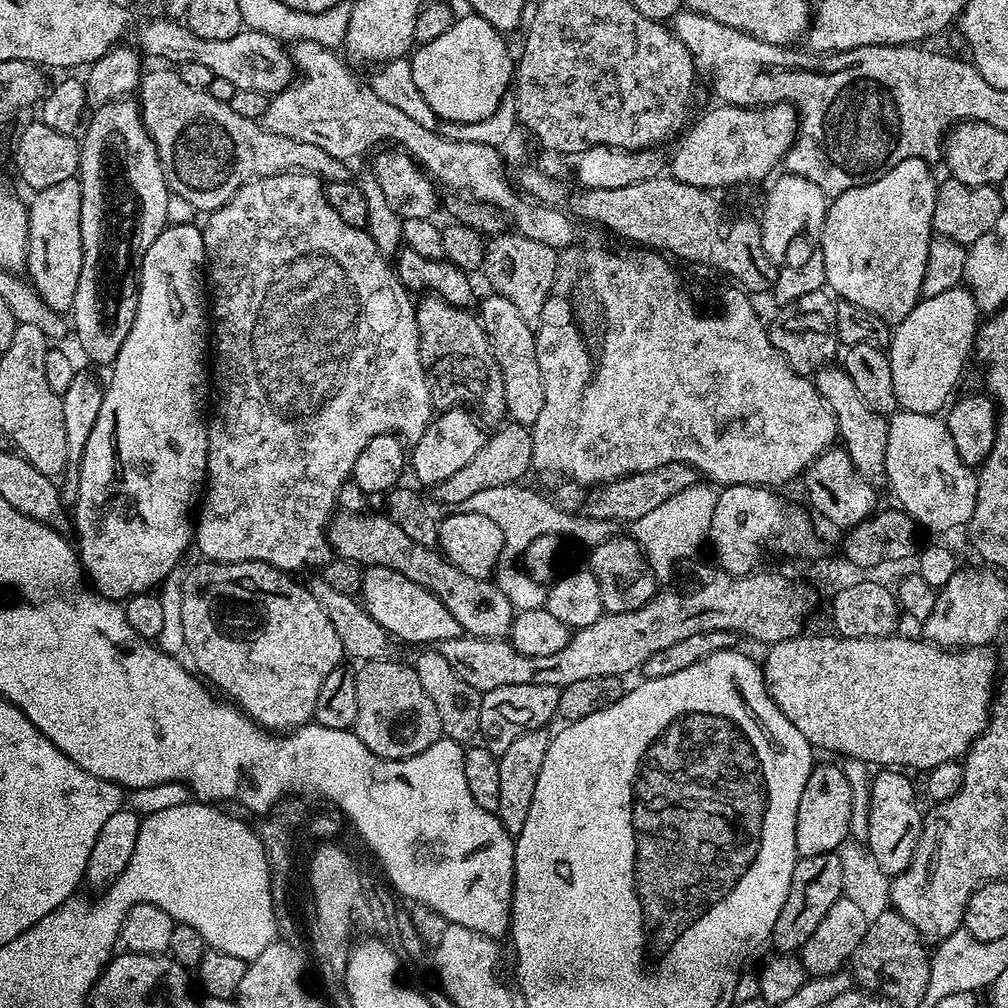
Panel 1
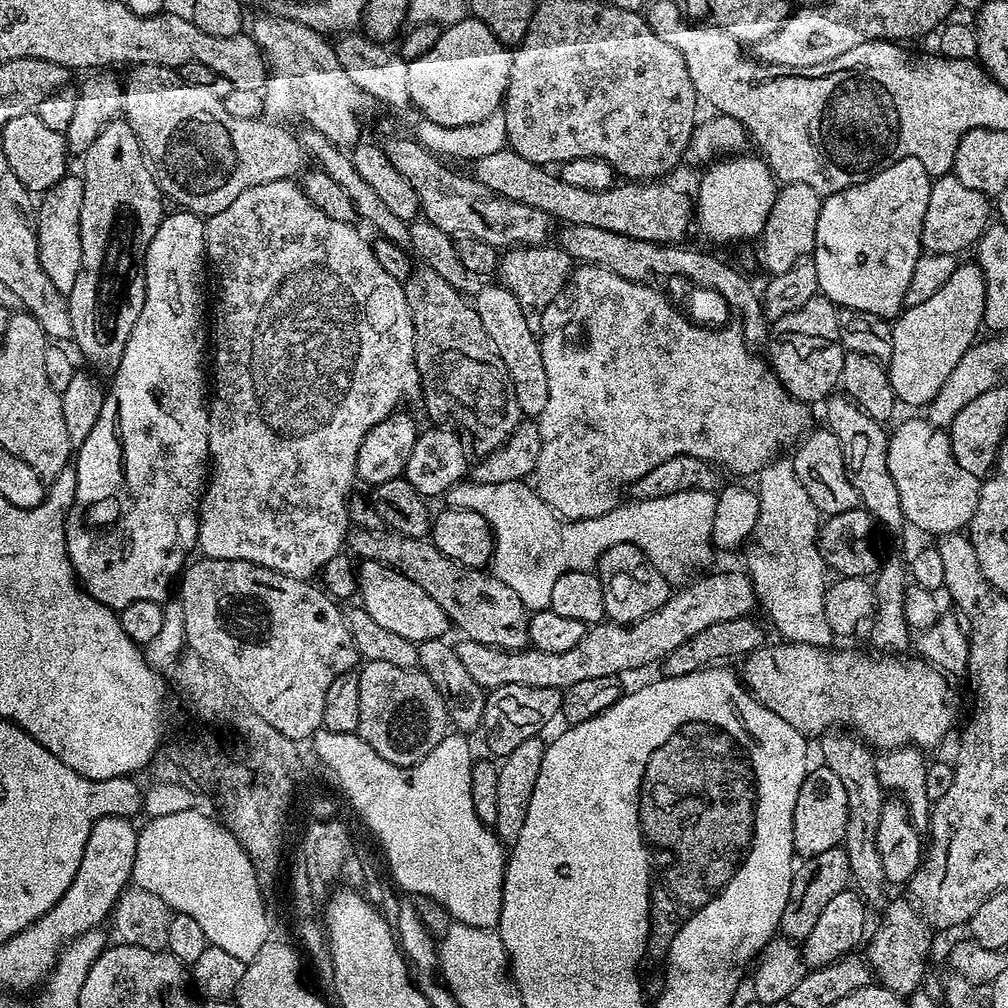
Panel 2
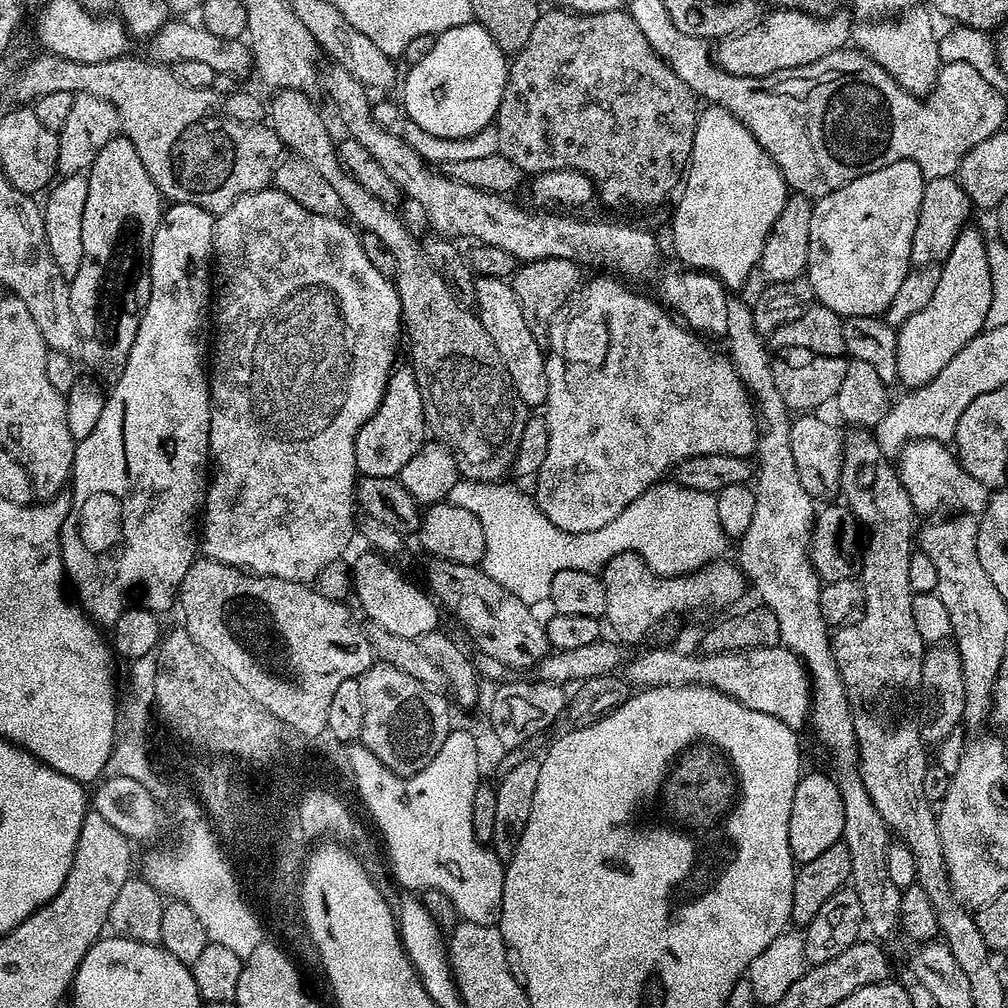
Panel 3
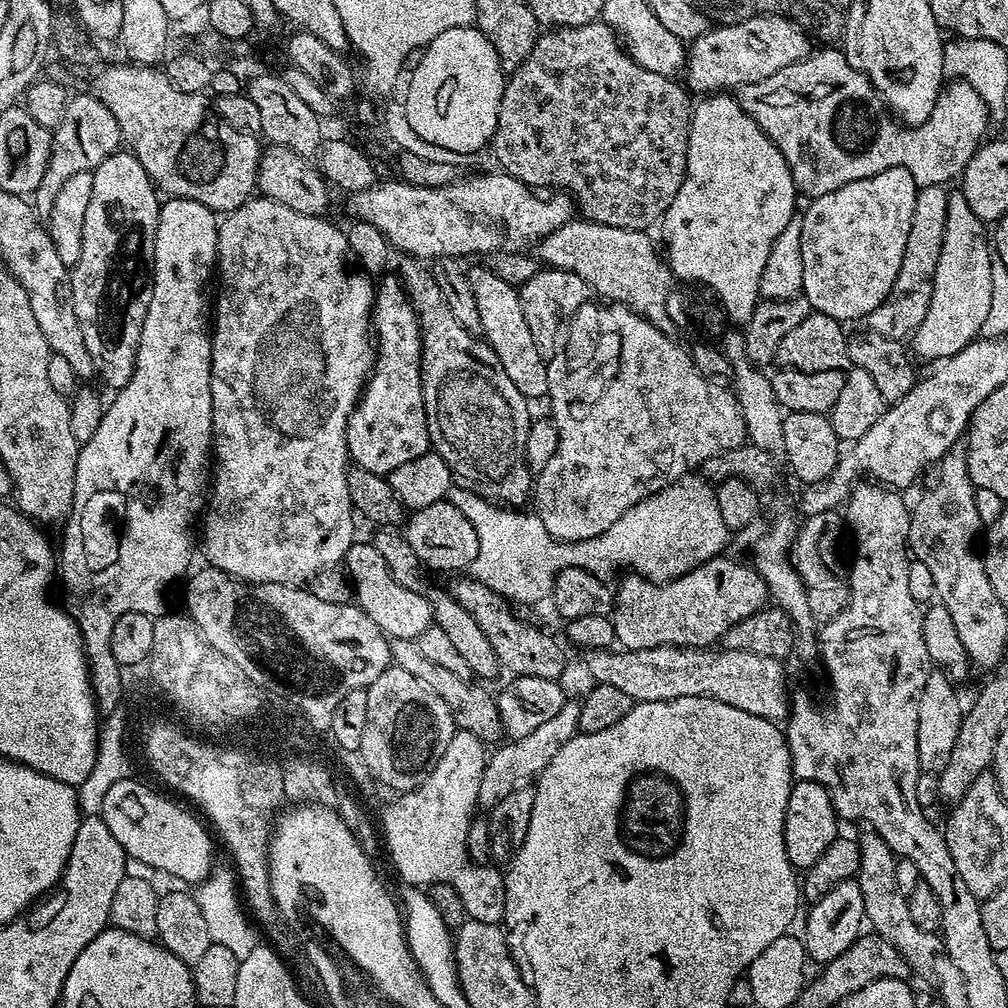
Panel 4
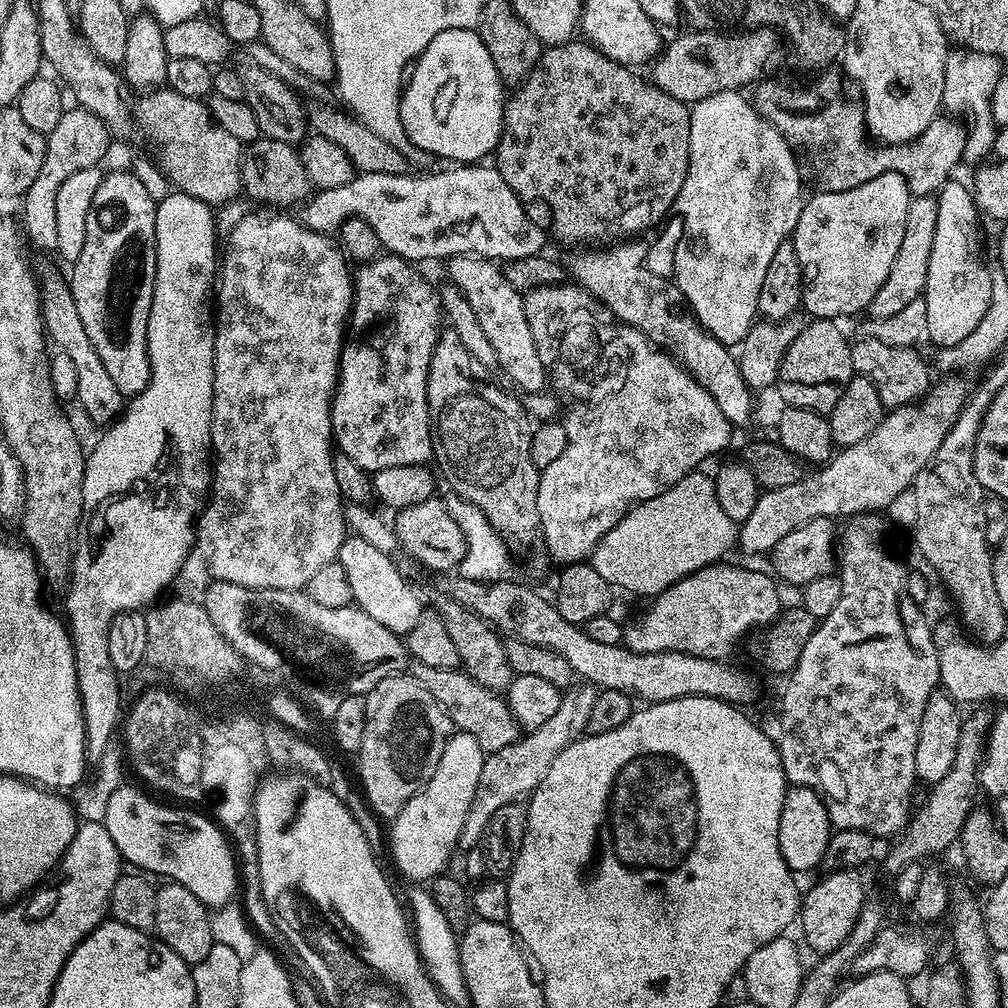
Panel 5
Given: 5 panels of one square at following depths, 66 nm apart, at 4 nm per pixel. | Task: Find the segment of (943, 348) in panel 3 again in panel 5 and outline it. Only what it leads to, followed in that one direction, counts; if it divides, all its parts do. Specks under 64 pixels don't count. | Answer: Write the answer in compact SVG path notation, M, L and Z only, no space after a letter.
M949 178L935 193L938 206L938 227L934 230L934 250L930 252L930 266L926 270L923 298L926 302L927 339L940 348L953 348L974 332L974 326L986 318L992 297L992 274L989 265L980 257L980 220L982 213L972 197L972 189L957 178Z

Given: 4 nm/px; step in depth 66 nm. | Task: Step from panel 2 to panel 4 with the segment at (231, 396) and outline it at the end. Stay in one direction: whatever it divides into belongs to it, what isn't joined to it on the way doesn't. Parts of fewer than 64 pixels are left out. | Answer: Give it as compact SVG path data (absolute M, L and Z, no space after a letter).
M257 195L249 198L242 206L238 206L233 212L227 213L219 221L216 229L216 268L218 280L220 276L220 297L214 300L214 327L212 333L212 373L210 374L210 394L212 395L212 446L214 449L214 479L211 481L211 495L207 497L206 507L202 513L202 528L204 524L204 556L209 565L226 574L230 574L236 580L247 580L249 584L295 584L303 585L318 570L326 566L337 566L343 561L344 555L350 550L350 546L357 539L354 509L350 502L350 490L346 490L346 474L350 467L348 455L348 443L346 442L346 426L348 416L352 413L357 402L366 387L366 381L372 371L374 363L374 336L372 333L372 301L376 298L376 290L371 280L363 271L352 272L348 250L348 237L345 229L335 228L324 216L307 216L298 214L298 210L290 210L290 206L282 206L282 202L274 202L268 196Z

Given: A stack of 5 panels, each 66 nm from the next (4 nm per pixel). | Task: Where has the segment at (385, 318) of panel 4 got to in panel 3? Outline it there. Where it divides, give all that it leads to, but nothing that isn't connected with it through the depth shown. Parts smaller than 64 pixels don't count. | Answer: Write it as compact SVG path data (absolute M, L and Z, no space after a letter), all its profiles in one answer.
M400 366L388 379L388 389L384 391L378 410L358 430L356 435L356 470L360 476L386 478L399 477L402 466L418 454L418 450L426 443L426 425L424 423L424 407L422 394L418 390L418 382L414 378L411 367Z

